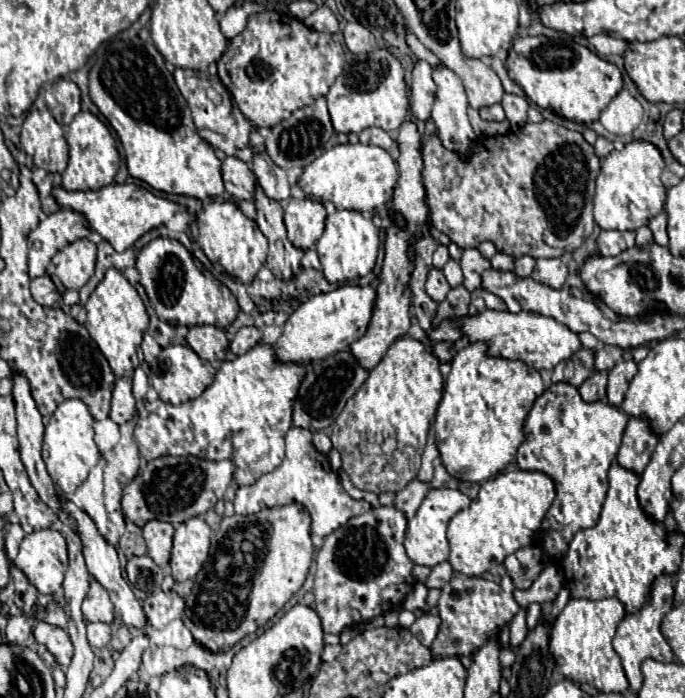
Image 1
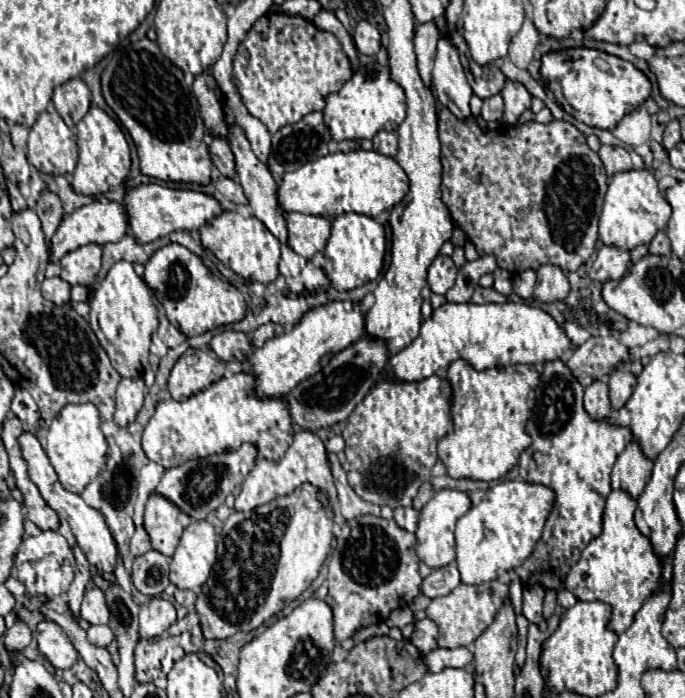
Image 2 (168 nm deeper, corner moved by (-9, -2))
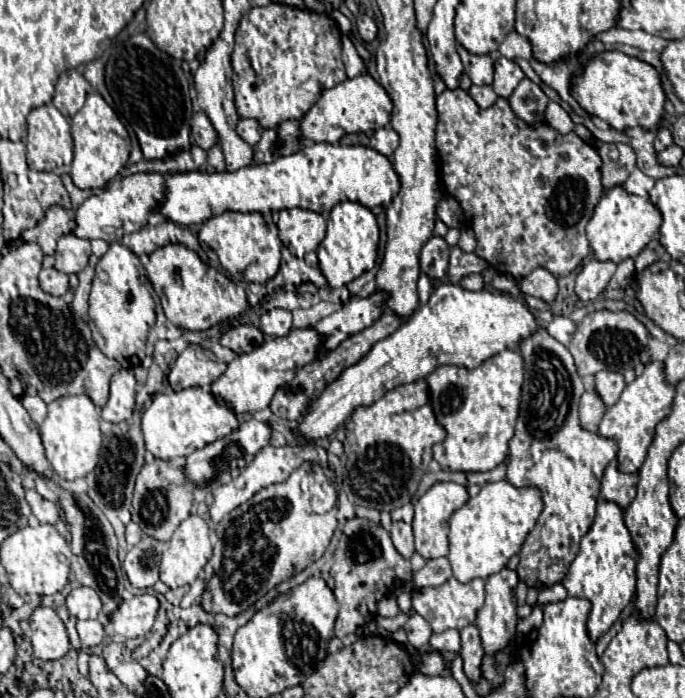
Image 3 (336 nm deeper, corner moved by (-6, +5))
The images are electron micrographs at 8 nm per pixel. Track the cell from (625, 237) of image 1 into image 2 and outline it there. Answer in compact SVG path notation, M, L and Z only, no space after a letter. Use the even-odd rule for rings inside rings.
M603 245L597 251L597 259L591 267L591 279L593 281L609 281L609 279L619 279L627 267L631 265L631 257L629 251L625 249L613 249L609 245Z

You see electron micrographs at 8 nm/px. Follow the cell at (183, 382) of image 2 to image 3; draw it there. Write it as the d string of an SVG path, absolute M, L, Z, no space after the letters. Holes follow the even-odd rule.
M190 345L176 358L168 380L170 386L174 388L174 392L184 390L184 388L192 388L192 386L200 386L200 388L208 388L224 370L226 364L220 360L210 360L208 354L200 346Z

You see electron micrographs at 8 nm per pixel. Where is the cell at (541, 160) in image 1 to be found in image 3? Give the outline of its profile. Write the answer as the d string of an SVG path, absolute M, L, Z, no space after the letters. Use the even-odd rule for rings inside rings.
M446 88L436 96L436 110L436 148L442 162L442 182L448 194L460 202L468 226L476 232L476 254L498 272L506 270L514 278L524 278L538 266L550 270L556 278L574 272L590 254L584 228L604 190L598 152L580 140L576 132L562 136L548 124L528 126L514 116L504 98L498 98L490 108L480 108L462 88Z

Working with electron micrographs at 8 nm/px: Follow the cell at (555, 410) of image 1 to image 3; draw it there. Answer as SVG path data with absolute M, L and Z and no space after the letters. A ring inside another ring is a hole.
M538 328L534 334L530 334L530 338L524 338L518 344L518 350L524 358L524 386L522 386L522 398L520 398L520 414L516 420L516 432L510 440L510 458L508 458L506 480L510 484L514 484L516 488L534 486L542 494L544 510L542 510L534 530L526 536L526 542L520 550L520 564L518 564L516 572L518 572L518 578L528 588L544 590L544 588L550 588L550 586L562 582L570 562L578 554L580 540L594 522L600 480L604 476L608 462L612 462L616 458L618 446L614 440L602 438L580 426L578 400L584 392L584 384L576 372L572 354L568 352L566 346L562 346L558 340L554 340L546 332L546 328Z

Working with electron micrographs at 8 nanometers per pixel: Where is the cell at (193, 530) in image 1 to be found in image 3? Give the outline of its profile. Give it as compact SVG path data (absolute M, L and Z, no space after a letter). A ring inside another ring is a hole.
M190 514L176 528L172 540L168 542L168 546L166 546L164 554L162 554L160 580L172 590L176 590L180 586L186 586L186 584L192 584L200 576L200 572L202 572L202 568L204 568L204 564L208 562L210 556L212 556L212 544L210 544L210 536L208 536L208 526L200 516Z

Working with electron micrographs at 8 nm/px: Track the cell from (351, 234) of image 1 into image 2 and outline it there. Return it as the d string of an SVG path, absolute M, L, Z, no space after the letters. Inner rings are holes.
M343 213L333 221L331 237L325 247L325 257L329 265L325 267L327 277L331 279L337 291L349 291L361 287L367 281L377 279L383 267L385 255L385 231L375 219L359 213Z

